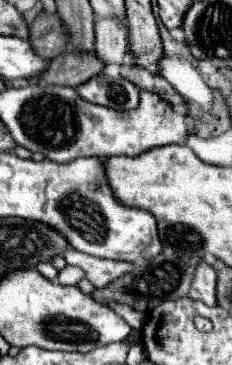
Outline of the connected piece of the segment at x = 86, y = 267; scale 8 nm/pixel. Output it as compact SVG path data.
M65 251L65 261L69 265L77 265L87 273L87 279L95 285L95 287L107 287L113 281L117 281L119 277L129 275L135 265L133 263L125 263L125 261L111 261L111 259L99 259L99 257L91 257L79 251Z

